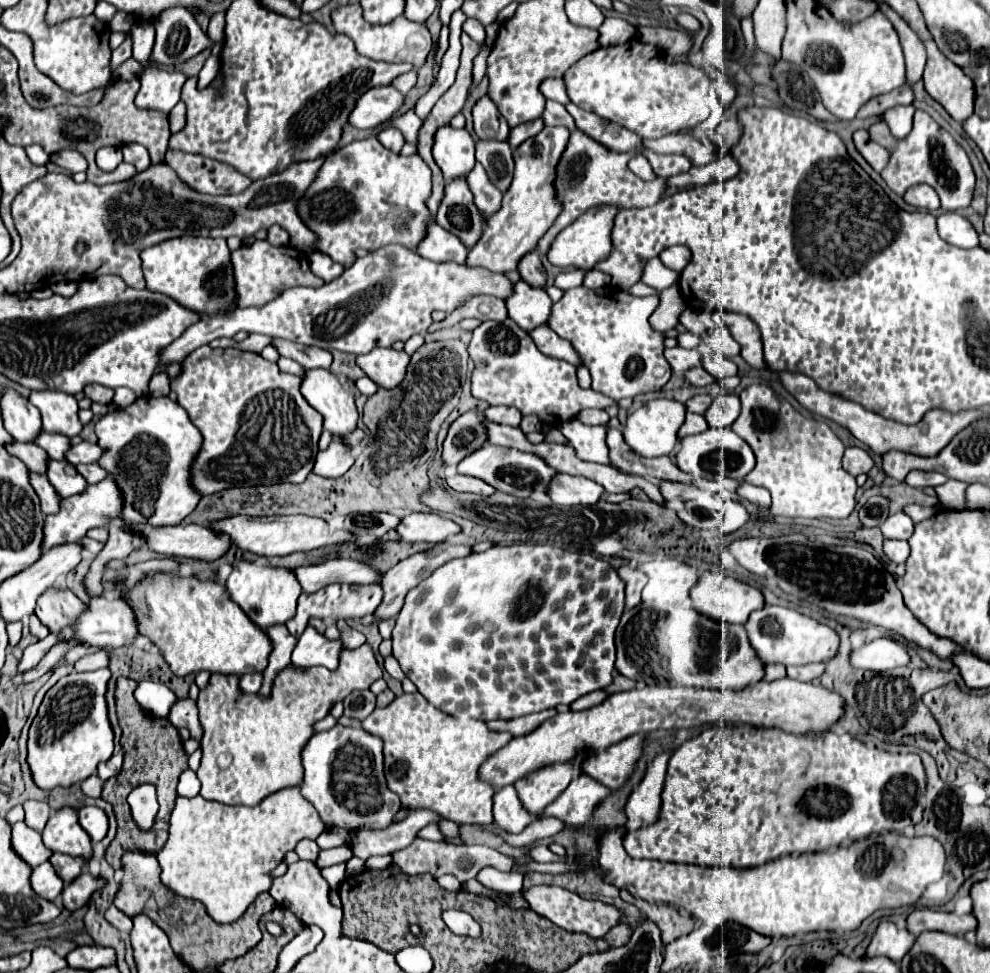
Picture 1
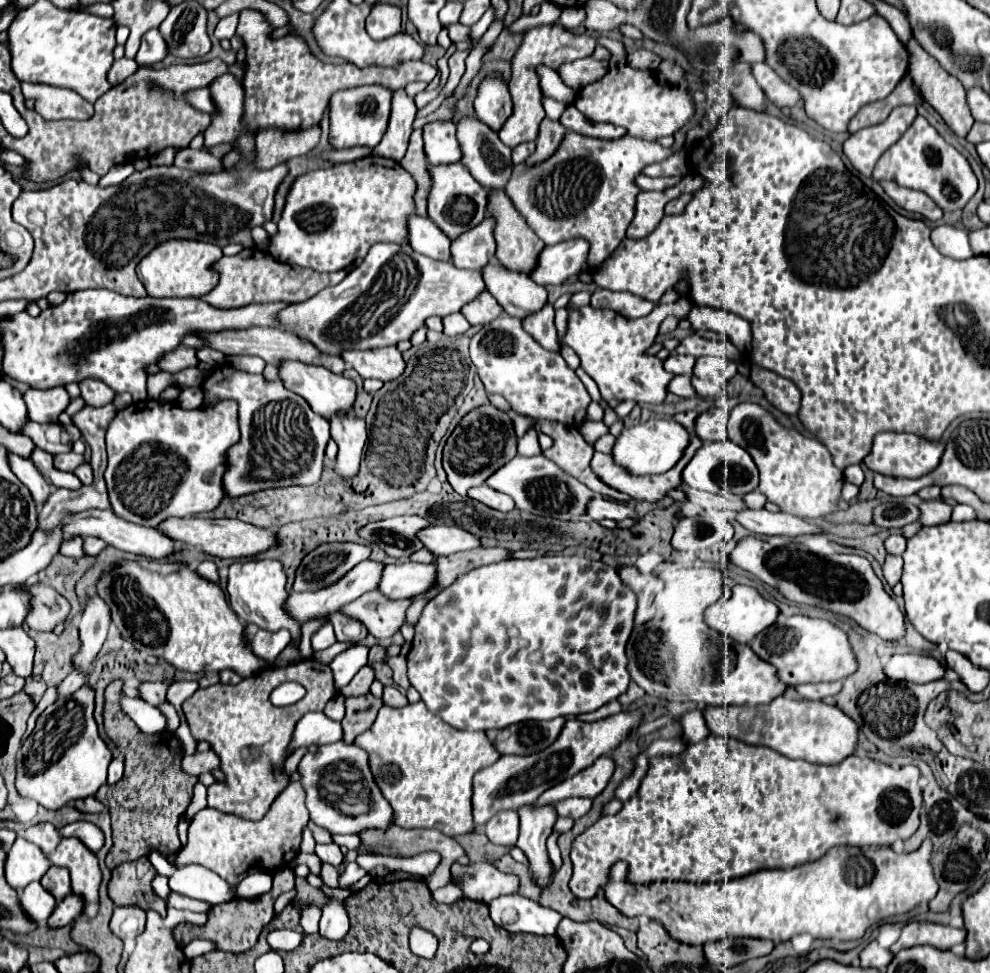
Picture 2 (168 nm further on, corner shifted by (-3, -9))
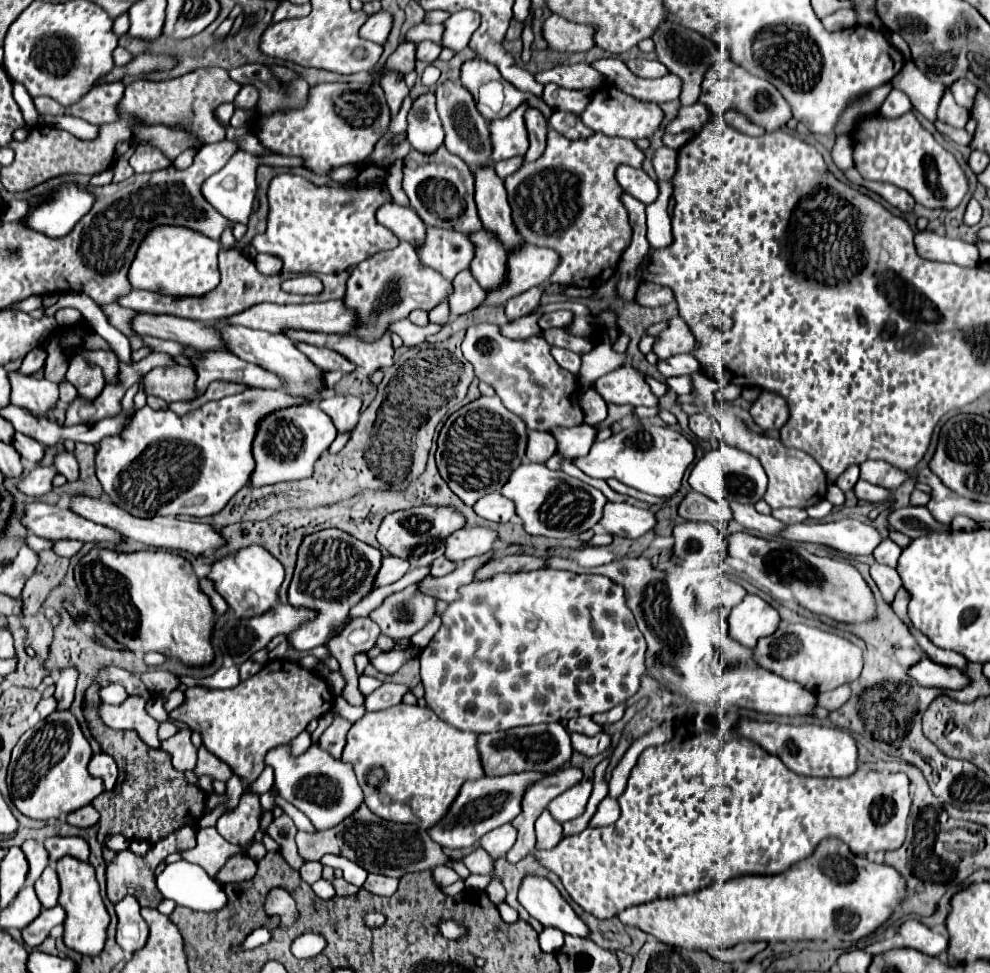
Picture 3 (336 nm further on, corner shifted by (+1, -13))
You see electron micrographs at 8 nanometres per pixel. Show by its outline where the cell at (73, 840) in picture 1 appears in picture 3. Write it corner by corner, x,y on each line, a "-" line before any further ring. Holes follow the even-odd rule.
62,857
56,861
56,873
60,879
60,905
66,911
64,921
64,943
84,955
96,955
104,949
106,939
106,927
110,923
110,915
104,907
104,901
100,897
96,871
88,861
80,861
74,857

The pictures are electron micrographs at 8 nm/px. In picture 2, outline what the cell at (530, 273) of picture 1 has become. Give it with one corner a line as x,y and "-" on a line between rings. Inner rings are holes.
504,189
488,191
488,207
486,207
486,211
494,219
494,223
496,223
496,227
494,227
494,237
496,237
496,243
498,243
496,257
500,259
500,263
504,267
512,269
512,271
530,273
536,267
536,259
538,259
538,253
542,251
544,243
528,227
528,223
524,221
524,217
520,217
520,213
512,205
512,201
508,201
508,195
504,193

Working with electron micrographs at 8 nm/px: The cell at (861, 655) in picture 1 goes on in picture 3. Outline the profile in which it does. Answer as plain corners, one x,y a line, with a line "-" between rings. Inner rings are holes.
922,657
916,665
906,669
908,677
912,677
922,687
940,687
940,689
962,689
968,685
968,677
956,667
944,667
928,657

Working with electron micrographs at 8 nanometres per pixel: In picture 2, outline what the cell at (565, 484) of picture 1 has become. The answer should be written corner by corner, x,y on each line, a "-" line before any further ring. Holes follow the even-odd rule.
596,497
590,505
588,505
588,517
592,517
594,521
600,519
614,519
616,523
624,521
624,519
634,519
640,521
642,517
636,513
634,507
628,507
624,503
612,501
612,499
604,499
604,497

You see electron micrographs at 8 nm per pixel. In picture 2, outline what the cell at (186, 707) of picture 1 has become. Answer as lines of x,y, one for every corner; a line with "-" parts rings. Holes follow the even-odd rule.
144,681
144,683
140,683
138,693
140,693
140,699
148,701
150,705
158,705
158,703
166,701
166,685
164,683

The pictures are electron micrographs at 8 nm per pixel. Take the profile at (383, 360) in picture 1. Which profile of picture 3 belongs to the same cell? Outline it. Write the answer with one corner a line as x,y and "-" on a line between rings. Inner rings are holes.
288,331
286,335
294,341
304,341
316,347
328,347
332,351
338,351
356,367
360,367
366,375
372,375
378,369
388,369
394,363
392,359
394,349
390,337
382,337
380,341
374,343
362,343
350,335
324,335
324,333
308,333
308,331

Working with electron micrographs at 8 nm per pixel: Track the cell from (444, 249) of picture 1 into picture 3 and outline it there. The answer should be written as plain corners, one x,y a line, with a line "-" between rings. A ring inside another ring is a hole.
388,203
378,209
376,219
380,225
388,227
400,241
414,245
414,249
420,249
420,245
424,245
426,225
412,209
402,209
396,203

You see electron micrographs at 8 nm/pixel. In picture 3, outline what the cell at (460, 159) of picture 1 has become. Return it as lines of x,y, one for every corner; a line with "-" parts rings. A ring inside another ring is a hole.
432,93
414,99
408,113
408,141
412,149
424,155
436,153
444,145
444,129

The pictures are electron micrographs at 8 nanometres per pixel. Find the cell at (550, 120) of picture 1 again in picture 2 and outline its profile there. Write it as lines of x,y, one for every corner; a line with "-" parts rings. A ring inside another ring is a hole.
542,97
542,107
546,111
546,117
550,117
552,121
558,121
560,115
564,113
564,109
566,109
564,103
560,103
556,99
550,99
550,97

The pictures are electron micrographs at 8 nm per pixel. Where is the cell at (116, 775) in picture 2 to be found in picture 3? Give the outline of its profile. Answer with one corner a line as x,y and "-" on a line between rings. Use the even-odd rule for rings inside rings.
100,753
100,755
92,757
92,761
90,761
90,773
94,777
102,777
104,779
104,787
108,791
116,785
118,767
116,767
116,761
110,755
106,755
106,753

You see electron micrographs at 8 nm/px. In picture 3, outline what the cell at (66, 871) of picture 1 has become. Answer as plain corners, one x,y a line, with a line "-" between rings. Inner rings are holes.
46,867
44,873
38,877
38,881
34,883
34,889
36,889
36,895
42,903
42,907
54,907
58,905
58,895
60,895
60,881
58,881
58,875
54,871
54,867

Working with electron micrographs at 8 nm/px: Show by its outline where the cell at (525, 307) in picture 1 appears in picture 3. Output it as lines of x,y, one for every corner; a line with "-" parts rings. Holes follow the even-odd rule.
478,231
472,235
476,241
476,257
470,271
484,291
494,291
508,281
508,253
492,237
492,233

